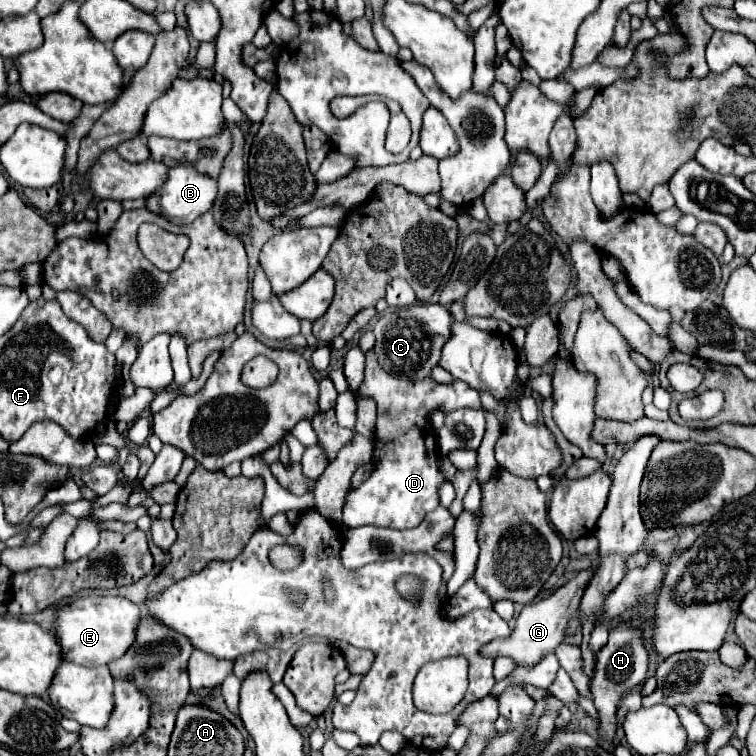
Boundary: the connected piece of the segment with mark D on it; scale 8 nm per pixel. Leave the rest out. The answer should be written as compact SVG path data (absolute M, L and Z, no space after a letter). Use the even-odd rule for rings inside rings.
M373 350L365 352L365 380L357 390L359 396L373 398L377 402L377 422L375 422L375 448L373 448L373 472L371 476L345 498L343 506L343 526L385 526L385 528L413 528L429 512L439 506L439 486L445 476L439 470L437 438L429 422L429 414L441 410L448 414L460 408L483 410L479 392L461 380L451 384L437 384L433 378L423 378L419 382L399 380L385 372ZM393 408L395 418L387 418L385 410Z

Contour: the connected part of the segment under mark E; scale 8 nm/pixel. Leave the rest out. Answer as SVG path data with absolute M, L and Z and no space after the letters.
M87 596L59 608L55 620L55 634L61 642L67 662L81 666L107 666L111 660L121 658L135 642L135 628L141 618L137 604L119 596Z

